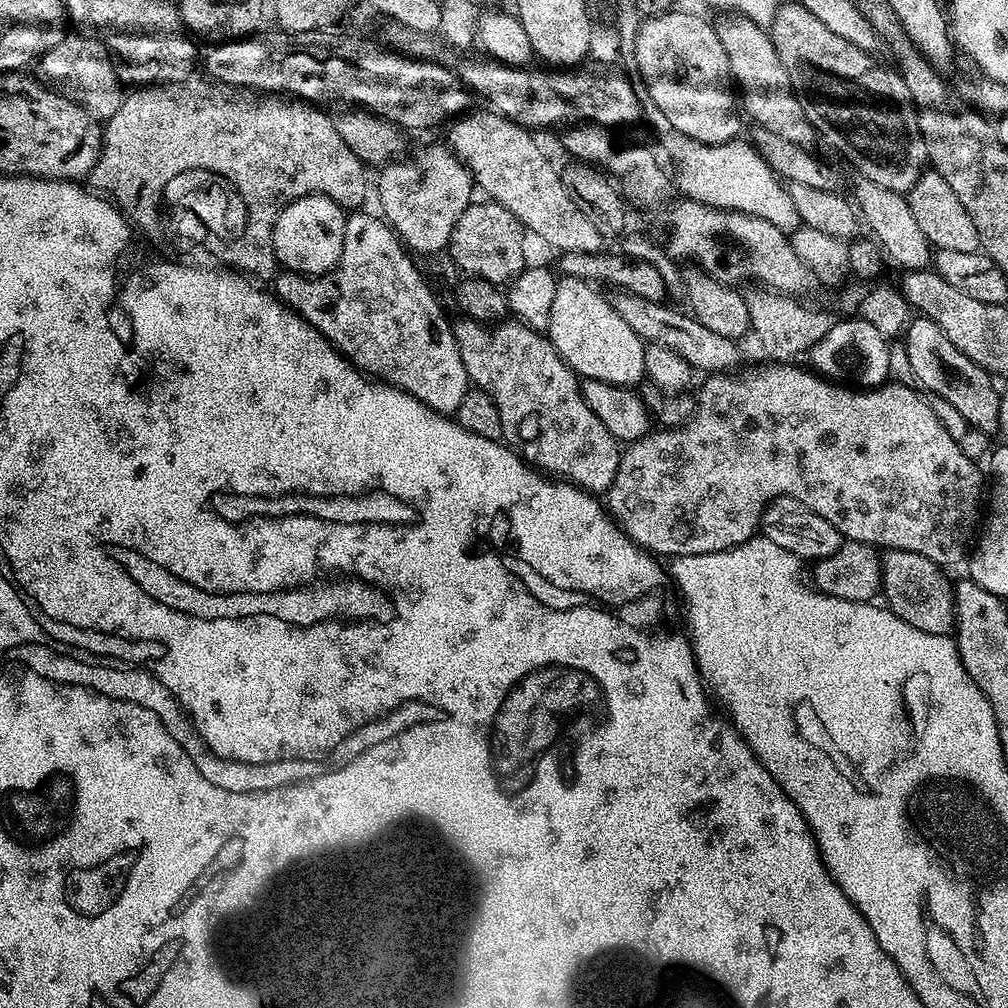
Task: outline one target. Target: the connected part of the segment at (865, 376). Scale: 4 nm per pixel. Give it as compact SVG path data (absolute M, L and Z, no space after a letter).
M844 318L816 345L814 352L820 357L817 358L815 367L833 382L843 382L860 390L879 388L889 379L888 371L892 368L888 344L889 341L885 336L878 334L878 330L870 326L870 322L859 318L853 320Z

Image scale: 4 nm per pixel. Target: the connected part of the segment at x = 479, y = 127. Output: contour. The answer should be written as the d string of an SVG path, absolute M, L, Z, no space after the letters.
M483 110L484 112L480 114L474 114L474 112L457 119L453 124L455 124L449 134L448 134L448 146L455 153L457 157L461 161L463 161L467 170L472 174L473 181L475 185L480 189L482 188L483 192L488 195L488 197L493 203L500 204L506 210L510 210L512 214L516 218L518 218L519 222L523 227L532 235L532 233L540 238L546 245L558 250L557 252L565 253L594 253L601 251L604 246L604 237L598 234L598 230L595 229L594 224L590 222L590 218L583 214L582 210L580 210L577 204L574 202L572 198L570 198L570 194L566 193L566 188L562 184L562 180L560 178L560 171L557 168L557 165L553 165L551 160L546 156L545 152L542 150L541 146L536 142L535 136L529 129L524 128L512 120L506 119L504 116L501 116L499 113L494 113L490 110Z

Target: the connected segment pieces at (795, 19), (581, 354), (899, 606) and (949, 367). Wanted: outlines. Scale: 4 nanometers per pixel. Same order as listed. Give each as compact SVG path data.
M798 2L781 3L770 25L770 35L817 137L841 152L859 175L886 190L908 193L925 171L928 151L918 126L918 109L895 67L879 64L873 53L834 34Z
M561 275L556 282L546 335L577 377L625 386L639 385L645 379L645 341L618 318L611 299L607 295L599 296L595 290L587 280Z
M893 548L882 556L882 600L889 612L926 634L947 636L956 619L954 584L941 565L917 552Z
M913 319L903 333L903 340L908 368L916 375L915 383L924 392L933 392L946 398L946 402L950 402L950 406L954 406L954 410L958 410L958 414L962 414L962 418L970 422L970 426L989 434L998 433L1000 392L996 388L997 381L986 369L970 362L970 358L966 358L966 354L962 354L962 350L958 350L958 346L954 346L954 342L946 338L946 334L942 334L933 320Z

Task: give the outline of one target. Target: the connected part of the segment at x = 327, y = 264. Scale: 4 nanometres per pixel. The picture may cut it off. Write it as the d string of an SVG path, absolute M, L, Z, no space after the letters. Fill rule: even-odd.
M322 193L306 195L290 203L272 228L277 263L287 271L312 277L333 270L344 249L347 217L345 209Z

